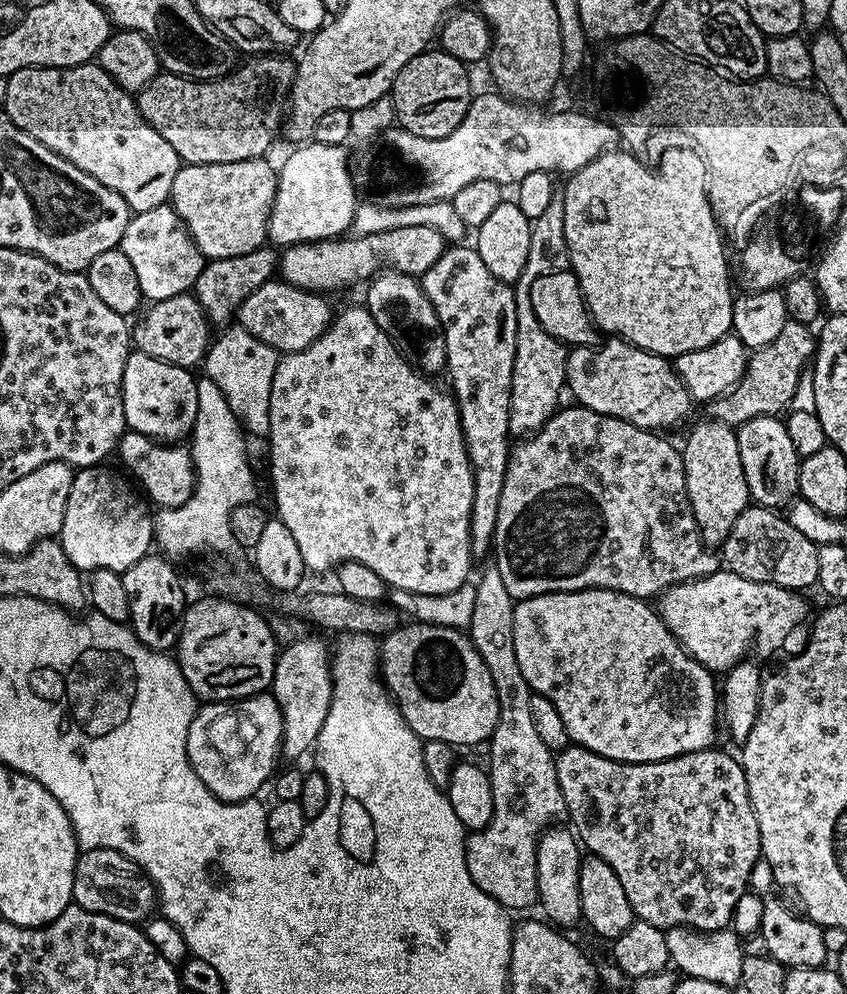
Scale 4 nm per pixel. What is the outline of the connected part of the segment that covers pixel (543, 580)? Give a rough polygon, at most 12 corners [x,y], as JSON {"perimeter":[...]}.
{"perimeter":[[561,407],[508,453],[513,601],[718,570],[667,435]]}

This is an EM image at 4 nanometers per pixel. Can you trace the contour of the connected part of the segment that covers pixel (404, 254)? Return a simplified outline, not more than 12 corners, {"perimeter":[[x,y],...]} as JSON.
{"perimeter":[[430,226],[287,245],[287,284],[329,294],[381,270],[423,277],[444,236]]}

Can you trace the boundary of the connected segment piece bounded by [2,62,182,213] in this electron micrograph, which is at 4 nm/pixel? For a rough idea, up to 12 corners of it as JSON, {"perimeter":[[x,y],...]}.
{"perimeter":[[99,63],[23,68],[2,110],[133,213],[182,162]]}

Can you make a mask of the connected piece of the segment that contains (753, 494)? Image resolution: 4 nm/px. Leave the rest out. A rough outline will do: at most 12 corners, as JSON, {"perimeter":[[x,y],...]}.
{"perimeter":[[759,416],[736,437],[749,497],[780,510],[802,458],[787,423]]}

